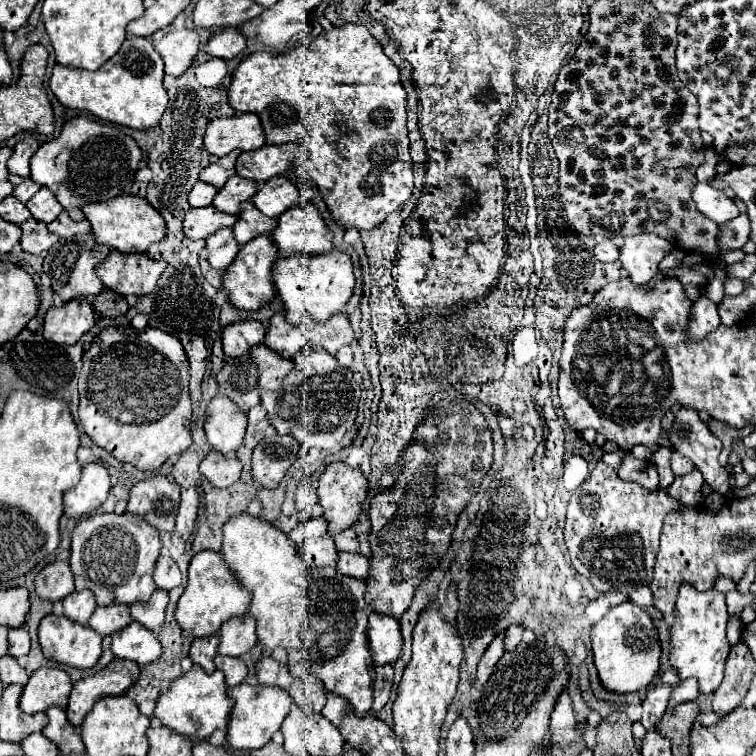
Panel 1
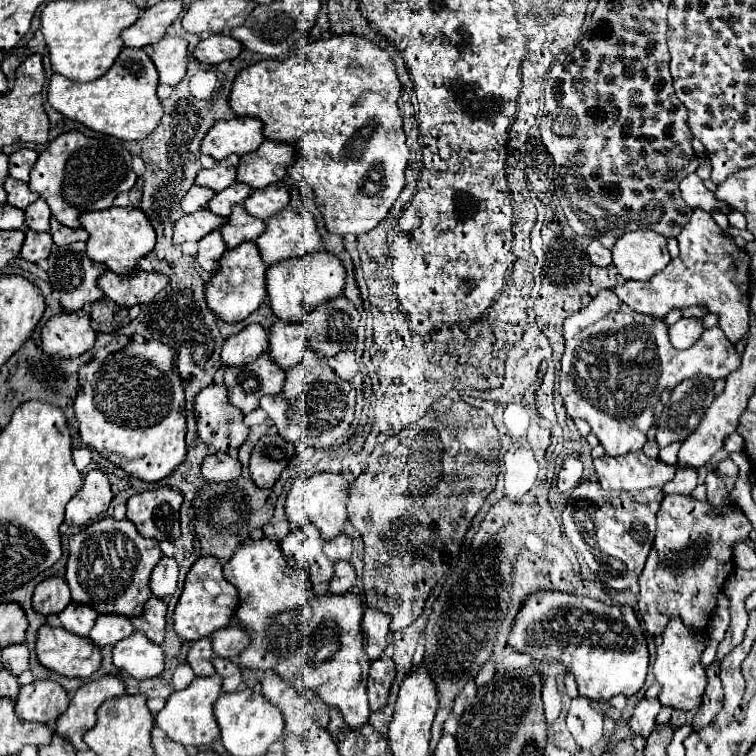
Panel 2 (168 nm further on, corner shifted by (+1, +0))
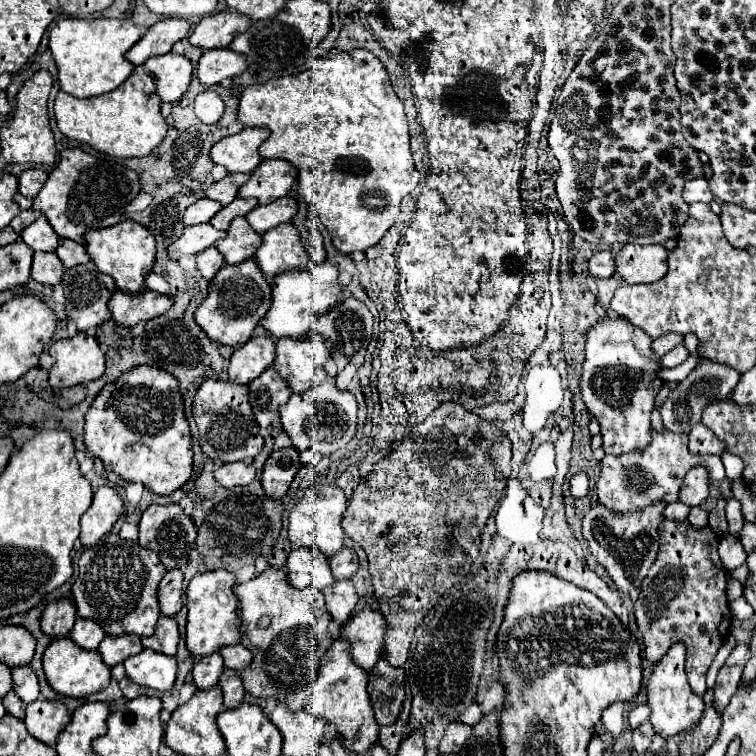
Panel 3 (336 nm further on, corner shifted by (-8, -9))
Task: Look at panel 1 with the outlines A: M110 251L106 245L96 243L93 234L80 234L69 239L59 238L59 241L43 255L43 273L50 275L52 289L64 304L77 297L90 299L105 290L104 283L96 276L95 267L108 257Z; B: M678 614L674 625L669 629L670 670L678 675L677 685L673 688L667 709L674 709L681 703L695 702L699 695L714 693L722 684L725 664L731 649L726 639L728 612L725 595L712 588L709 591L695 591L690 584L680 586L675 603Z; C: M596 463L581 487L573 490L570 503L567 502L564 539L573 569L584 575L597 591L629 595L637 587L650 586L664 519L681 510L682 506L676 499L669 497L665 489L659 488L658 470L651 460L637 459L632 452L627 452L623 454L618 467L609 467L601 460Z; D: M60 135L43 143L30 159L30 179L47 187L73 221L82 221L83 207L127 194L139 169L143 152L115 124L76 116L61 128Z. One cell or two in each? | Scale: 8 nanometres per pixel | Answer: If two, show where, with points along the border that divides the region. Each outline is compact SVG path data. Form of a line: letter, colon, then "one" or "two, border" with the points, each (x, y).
A: one
B: two, border (678, 682), (685, 678), (693, 677), (696, 681), (696, 688), (701, 693)
C: two, border (614, 468), (614, 471), (622, 479), (628, 479), (645, 488), (658, 488)
D: one

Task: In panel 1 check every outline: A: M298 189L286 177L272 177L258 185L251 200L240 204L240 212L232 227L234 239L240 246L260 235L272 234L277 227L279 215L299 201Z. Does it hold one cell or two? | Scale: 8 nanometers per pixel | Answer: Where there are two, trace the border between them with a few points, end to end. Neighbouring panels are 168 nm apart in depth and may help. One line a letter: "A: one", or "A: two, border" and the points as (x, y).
A: two, border (251, 200), (267, 216), (276, 218)

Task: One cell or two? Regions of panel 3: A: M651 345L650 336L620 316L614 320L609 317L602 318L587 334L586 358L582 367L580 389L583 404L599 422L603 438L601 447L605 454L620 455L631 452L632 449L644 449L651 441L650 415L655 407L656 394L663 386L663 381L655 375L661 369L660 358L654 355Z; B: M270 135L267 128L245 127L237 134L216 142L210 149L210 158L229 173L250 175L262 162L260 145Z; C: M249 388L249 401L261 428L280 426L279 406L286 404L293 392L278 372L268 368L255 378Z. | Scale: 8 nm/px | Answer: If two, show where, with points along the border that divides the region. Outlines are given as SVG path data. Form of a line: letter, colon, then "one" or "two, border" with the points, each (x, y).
A: one
B: one
C: one

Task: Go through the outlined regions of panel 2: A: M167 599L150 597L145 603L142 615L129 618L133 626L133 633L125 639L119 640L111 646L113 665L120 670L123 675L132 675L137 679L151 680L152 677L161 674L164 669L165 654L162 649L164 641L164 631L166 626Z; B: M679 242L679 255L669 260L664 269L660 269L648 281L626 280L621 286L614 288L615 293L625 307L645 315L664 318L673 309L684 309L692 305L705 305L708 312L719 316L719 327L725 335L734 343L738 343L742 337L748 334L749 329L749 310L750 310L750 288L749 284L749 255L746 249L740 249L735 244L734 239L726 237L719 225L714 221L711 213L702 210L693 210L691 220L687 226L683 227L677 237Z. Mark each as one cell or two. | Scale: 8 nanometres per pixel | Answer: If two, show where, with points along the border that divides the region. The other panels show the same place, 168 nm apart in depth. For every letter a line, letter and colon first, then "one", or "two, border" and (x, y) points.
A: two, border (134, 630), (140, 630), (153, 642), (161, 644)
B: one

